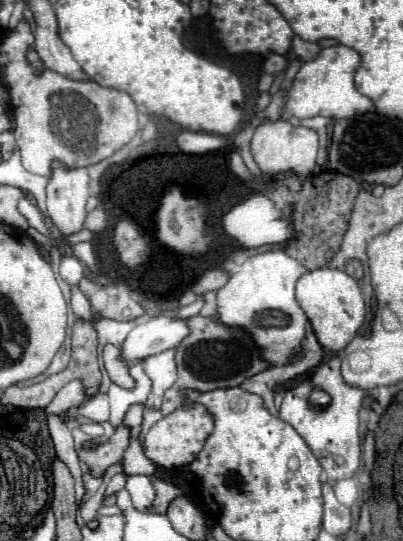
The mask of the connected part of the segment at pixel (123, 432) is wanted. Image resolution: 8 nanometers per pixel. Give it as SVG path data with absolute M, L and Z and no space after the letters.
M120 424L110 440L92 450L78 450L78 456L82 462L86 462L92 468L94 476L100 476L108 466L122 460L128 444L130 444L130 428Z

